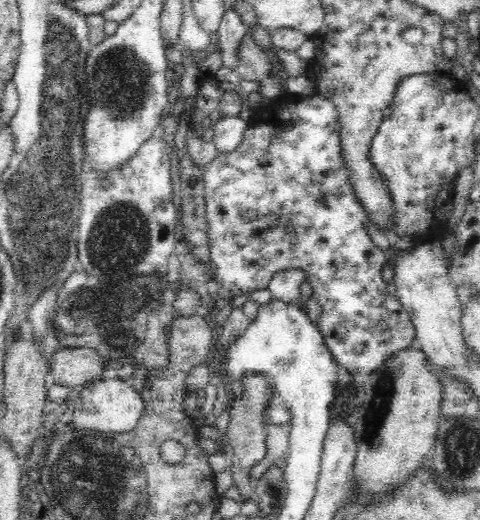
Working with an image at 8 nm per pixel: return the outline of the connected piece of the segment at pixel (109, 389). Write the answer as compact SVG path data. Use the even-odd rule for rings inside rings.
M117 377L114 380L104 380L104 383L94 382L84 386L78 404L70 408L70 422L83 431L124 434L136 428L142 414L142 404L142 397L132 389L130 383L126 384Z

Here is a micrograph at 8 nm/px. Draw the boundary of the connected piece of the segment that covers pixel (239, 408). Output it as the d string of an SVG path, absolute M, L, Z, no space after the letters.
M254 373L241 381L242 397L230 398L229 402L230 420L228 422L226 439L228 445L232 447L230 455L231 466L228 468L234 486L238 489L243 502L254 498L255 489L253 487L253 479L251 478L251 470L264 458L266 454L266 432L264 431L265 420L262 419L262 412L266 408L266 404L272 399L274 388L270 388L271 380L265 375Z

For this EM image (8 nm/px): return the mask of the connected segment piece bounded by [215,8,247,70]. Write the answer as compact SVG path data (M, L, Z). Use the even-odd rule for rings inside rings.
M234 9L223 14L219 29L216 31L217 47L222 52L223 66L235 70L238 66L238 44L240 38L247 33L246 25Z

